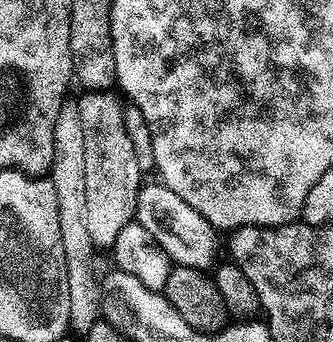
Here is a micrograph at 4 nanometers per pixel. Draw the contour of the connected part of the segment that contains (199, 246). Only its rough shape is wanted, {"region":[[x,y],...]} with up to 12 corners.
{"region":[[142,183],[135,222],[174,265],[208,269],[215,230],[175,190]]}

